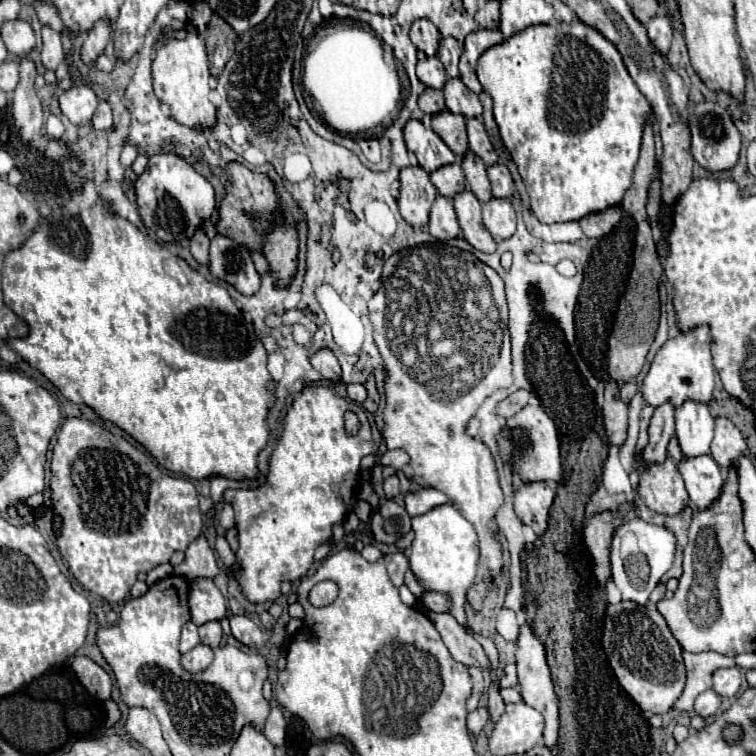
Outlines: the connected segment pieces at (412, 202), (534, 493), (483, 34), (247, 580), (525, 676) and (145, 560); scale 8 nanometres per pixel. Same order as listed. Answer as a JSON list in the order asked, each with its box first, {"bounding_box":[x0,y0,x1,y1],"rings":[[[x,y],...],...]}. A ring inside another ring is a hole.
[{"bounding_box":[400,167,438,227],"rings":[[[406,167],[400,171],[400,215],[412,227],[426,227],[430,207],[438,197],[430,175],[422,167]]]},{"bounding_box":[514,483,556,537],"rings":[[[522,483],[514,493],[514,511],[518,519],[530,525],[538,537],[546,533],[554,495],[556,491],[550,483]]]},{"bounding_box":[460,29,504,93],"rings":[[[480,29],[476,33],[470,33],[464,41],[464,51],[460,57],[460,79],[462,83],[474,91],[474,93],[482,93],[482,85],[476,79],[476,63],[480,59],[480,55],[484,51],[488,51],[490,47],[502,43],[504,37],[500,31],[488,31],[488,29]]]},{"bounding_box":[224,385,374,603],"rings":[[[306,385],[284,417],[284,431],[274,447],[268,461],[268,477],[262,485],[254,489],[226,489],[224,501],[234,507],[236,529],[238,529],[238,551],[236,559],[242,565],[242,575],[238,579],[244,595],[252,603],[274,601],[280,597],[282,581],[296,583],[306,575],[314,563],[314,551],[318,545],[332,539],[334,525],[344,523],[350,503],[356,499],[360,489],[360,461],[374,451],[372,427],[366,421],[366,411],[348,399],[340,397],[332,387]],[[354,411],[360,419],[360,429],[356,435],[348,435],[344,429],[344,413]]]},{"bounding_box":[516,627,558,749],"rings":[[[522,627],[518,643],[516,643],[516,665],[518,665],[518,681],[520,681],[520,693],[526,705],[534,707],[536,711],[540,711],[546,719],[546,729],[544,729],[544,745],[554,749],[558,743],[558,697],[554,693],[552,687],[552,679],[550,679],[550,671],[548,671],[548,663],[546,663],[546,653],[544,653],[544,645],[538,641],[538,637],[532,633],[530,627]]]},{"bounding_box":[50,417,202,601],"rings":[[[68,417],[58,433],[50,459],[52,505],[62,517],[62,533],[58,547],[68,561],[74,577],[92,593],[106,601],[122,601],[140,571],[152,571],[160,563],[168,563],[174,551],[184,551],[202,529],[202,513],[194,483],[186,477],[172,477],[158,471],[150,455],[136,449],[124,439],[114,439],[100,425]]]}]

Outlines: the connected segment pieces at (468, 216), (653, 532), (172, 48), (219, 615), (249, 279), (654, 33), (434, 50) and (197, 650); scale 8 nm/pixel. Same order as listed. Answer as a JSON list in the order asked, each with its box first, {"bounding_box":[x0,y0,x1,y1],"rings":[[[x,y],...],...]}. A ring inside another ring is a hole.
[{"bounding_box":[454,191,496,253],"rings":[[[462,191],[454,199],[454,209],[458,215],[458,223],[462,229],[464,239],[478,251],[482,253],[494,253],[496,251],[496,241],[494,237],[486,231],[482,223],[482,205],[474,197],[472,191]]]},{"bounding_box":[610,517,676,605],"rings":[[[634,517],[618,527],[612,539],[610,563],[612,563],[612,579],[620,589],[624,601],[634,601],[638,605],[648,603],[648,597],[658,585],[660,577],[672,567],[674,547],[676,547],[676,539],[672,531],[658,525],[650,525],[640,517]]]},{"bounding_box":[152,25,216,131],"rings":[[[186,25],[186,29],[188,37],[182,41],[164,39],[164,37],[156,41],[156,59],[152,63],[154,93],[162,103],[168,105],[172,119],[194,131],[204,131],[214,127],[216,123],[216,107],[210,101],[208,55],[202,37],[194,33],[192,25]]]},{"bounding_box":[190,579,228,625],"rings":[[[194,579],[190,585],[190,613],[192,623],[202,625],[208,621],[222,621],[228,617],[226,599],[212,579]]]},{"bounding_box":[210,235,260,295],"rings":[[[216,235],[210,243],[210,273],[214,277],[230,283],[232,287],[236,287],[242,295],[254,295],[260,289],[260,275],[254,269],[248,249],[244,245],[238,245],[230,237],[224,237],[224,235]]]},{"bounding_box":[648,17,672,57],"rings":[[[654,17],[648,25],[648,37],[652,41],[652,45],[656,47],[656,51],[666,57],[668,51],[670,51],[670,43],[672,43],[672,25],[670,25],[670,19],[666,17]]]},{"bounding_box":[410,19,440,55],"rings":[[[420,19],[410,29],[410,39],[416,45],[418,51],[430,55],[438,55],[438,43],[440,43],[440,31],[428,21]]]},{"bounding_box":[182,645,214,673],"rings":[[[198,645],[192,651],[182,655],[182,667],[190,673],[198,673],[198,671],[204,671],[212,663],[212,657],[214,657],[214,651],[210,647]]]}]

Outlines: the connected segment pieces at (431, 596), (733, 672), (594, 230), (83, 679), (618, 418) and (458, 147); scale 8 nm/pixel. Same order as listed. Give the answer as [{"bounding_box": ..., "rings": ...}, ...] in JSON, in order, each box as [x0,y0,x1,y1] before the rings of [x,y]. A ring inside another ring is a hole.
[{"bounding_box":[420,591,452,613],"rings":[[[430,591],[420,601],[424,603],[424,607],[428,611],[434,611],[434,613],[450,613],[450,607],[452,607],[452,601],[450,601],[450,597],[446,593]]]},{"bounding_box":[714,667,742,697],"rings":[[[738,667],[718,669],[714,673],[714,691],[722,697],[734,697],[742,685],[742,671]]]},{"bounding_box":[578,207,622,239],"rings":[[[608,207],[604,211],[600,211],[600,213],[592,213],[592,215],[582,217],[578,223],[580,223],[586,237],[600,239],[600,237],[608,235],[614,229],[614,225],[620,221],[620,217],[622,217],[622,209]]]},{"bounding_box":[72,657,112,699],"rings":[[[74,657],[72,661],[72,669],[78,677],[78,681],[86,687],[86,691],[98,699],[108,699],[110,697],[110,691],[112,691],[112,679],[110,675],[100,667],[96,665],[92,659],[88,657]]]},{"bounding_box":[602,381,628,447],"rings":[[[610,381],[604,391],[602,415],[604,415],[606,435],[608,435],[610,443],[616,447],[622,447],[626,441],[626,427],[628,427],[628,411],[626,409],[628,407],[618,399],[618,385],[614,381]]]},{"bounding_box":[432,111,468,157],"rings":[[[450,111],[438,113],[438,115],[432,117],[432,129],[454,151],[454,155],[462,157],[462,155],[468,153],[466,119],[462,115],[454,115]]]}]

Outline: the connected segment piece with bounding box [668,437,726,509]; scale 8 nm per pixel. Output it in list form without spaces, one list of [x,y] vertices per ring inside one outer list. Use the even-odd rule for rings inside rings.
[[[676,437],[668,445],[668,453],[678,465],[678,471],[686,483],[692,505],[696,509],[710,507],[710,503],[714,503],[714,499],[718,499],[718,491],[722,491],[722,483],[726,483],[726,473],[708,455],[684,459],[680,455]]]

